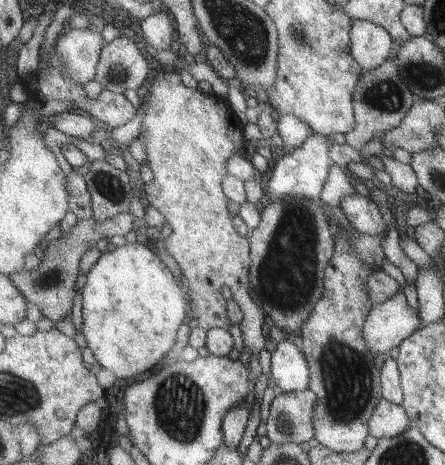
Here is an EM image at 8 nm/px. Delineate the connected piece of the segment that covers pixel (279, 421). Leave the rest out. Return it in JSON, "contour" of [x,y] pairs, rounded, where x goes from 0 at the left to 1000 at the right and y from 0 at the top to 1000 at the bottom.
{"contour":[[[694,834],[690,843],[636,843],[618,852],[600,903],[600,942],[609,955],[681,955],[712,942],[708,877],[717,852]]]}

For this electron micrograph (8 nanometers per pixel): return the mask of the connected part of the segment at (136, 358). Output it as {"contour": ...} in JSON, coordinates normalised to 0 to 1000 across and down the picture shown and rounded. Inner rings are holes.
{"contour":[[[308,516],[227,555],[200,581],[187,628],[187,723],[213,774],[254,796],[267,817],[326,813],[348,800],[393,748],[407,701],[429,680],[429,654],[407,637],[407,606],[335,529]]]}

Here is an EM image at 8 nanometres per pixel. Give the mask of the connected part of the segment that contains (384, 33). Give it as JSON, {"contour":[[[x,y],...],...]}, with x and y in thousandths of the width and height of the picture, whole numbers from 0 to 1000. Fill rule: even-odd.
{"contour":[[[798,43],[789,73],[793,73],[793,95],[789,95],[793,120],[816,142],[820,155],[834,155],[870,133],[879,99],[888,90],[888,82],[870,60],[843,47]]]}

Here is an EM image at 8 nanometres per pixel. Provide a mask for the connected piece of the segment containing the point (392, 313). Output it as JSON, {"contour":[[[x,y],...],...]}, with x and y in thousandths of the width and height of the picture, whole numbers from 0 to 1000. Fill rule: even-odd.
{"contour":[[[906,628],[843,658],[825,688],[820,727],[843,761],[874,761],[874,753],[901,744],[919,723],[951,705],[942,667],[928,667]]]}

